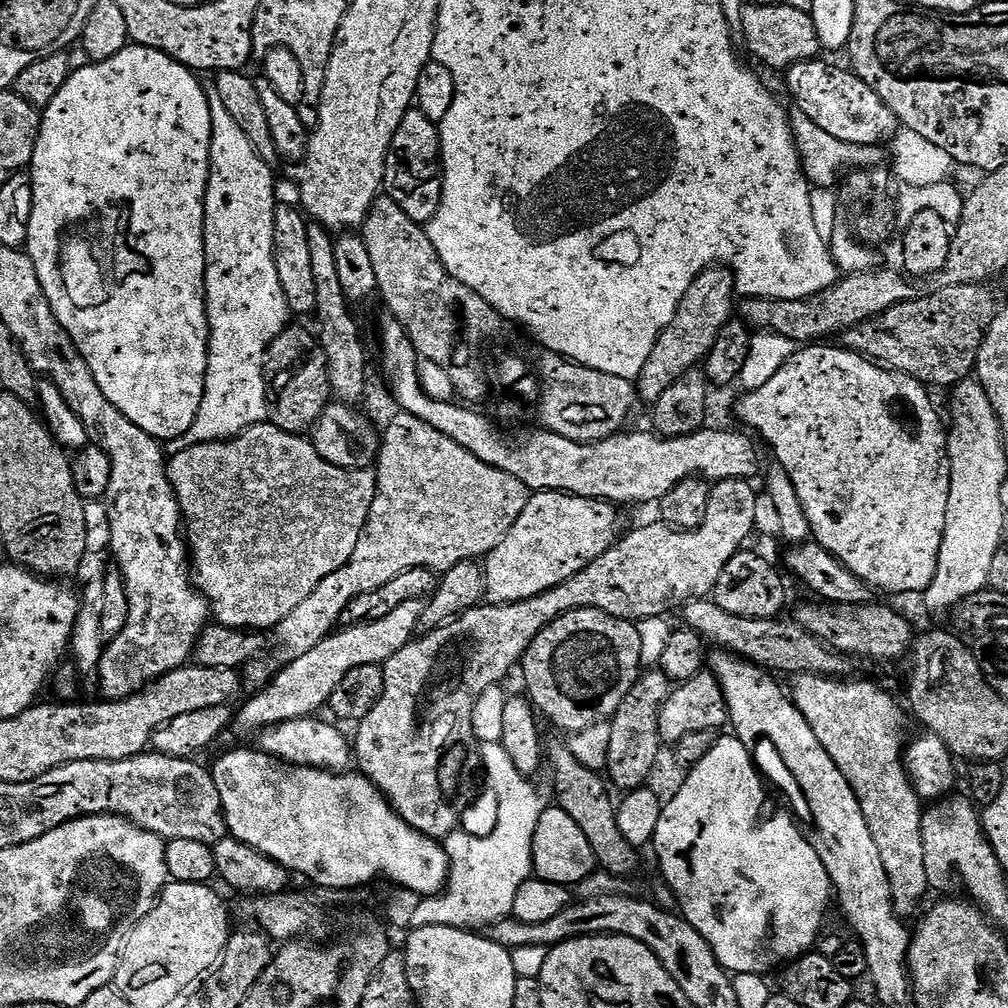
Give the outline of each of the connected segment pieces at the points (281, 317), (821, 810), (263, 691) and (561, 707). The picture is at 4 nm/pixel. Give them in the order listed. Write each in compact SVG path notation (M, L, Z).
M219 102L213 103L210 110L212 117L212 145L210 146L210 170L208 171L208 189L206 190L206 202L204 203L204 245L206 246L206 302L208 303L208 369L206 370L206 382L204 383L204 397L202 406L198 410L198 418L194 426L186 435L179 436L177 440L171 441L170 448L173 453L186 450L192 444L212 444L216 440L231 440L234 436L240 436L246 429L253 428L256 424L263 424L269 419L270 405L268 402L268 384L264 381L264 362L268 358L268 348L274 340L282 334L290 324L290 313L286 294L282 290L282 282L278 282L278 266L274 262L274 210L278 203L276 197L276 180L272 177L273 165L262 162L250 146L250 138L242 131L242 126L226 114L225 107Z
M723 650L713 653L710 671L724 697L730 698L728 719L731 727L736 727L736 739L754 746L751 754L757 772L773 789L776 787L780 791L779 799L787 805L791 815L800 822L812 816L820 831L820 857L832 883L835 903L840 903L852 927L851 935L866 950L868 976L876 987L877 998L884 1004L904 1004L907 1000L909 1003L910 928L894 911L882 854L878 854L874 834L870 834L870 826L866 826L866 814L862 814L862 806L850 782L846 782L842 770L834 766L834 758L826 754L822 742L818 742L818 734L810 730L810 722L806 722L804 715L796 709L791 695L787 691L780 692L780 684L776 681L779 679L775 675L733 653Z
M411 600L398 610L386 614L386 618L356 622L352 628L341 627L333 631L310 654L302 654L297 660L287 661L284 669L273 675L272 681L265 684L252 697L238 708L238 724L253 734L259 733L265 728L272 728L275 724L290 722L291 720L306 720L317 715L321 707L327 705L328 699L338 690L342 678L350 674L350 670L358 670L358 666L370 666L371 664L383 664L402 646L406 646L417 635L420 627L420 619L424 613L424 600Z
M583 608L559 616L534 638L522 661L526 695L533 708L545 721L557 724L567 734L575 734L611 721L612 715L622 706L622 698L630 694L636 679L642 674L642 638L638 638L636 624L630 620L614 618L602 610Z

